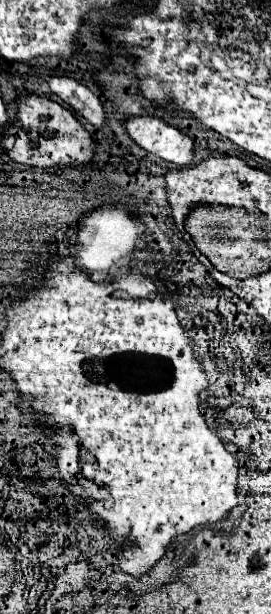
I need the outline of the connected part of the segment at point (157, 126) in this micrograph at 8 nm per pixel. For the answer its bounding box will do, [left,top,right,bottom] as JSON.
[125,116,193,166]

